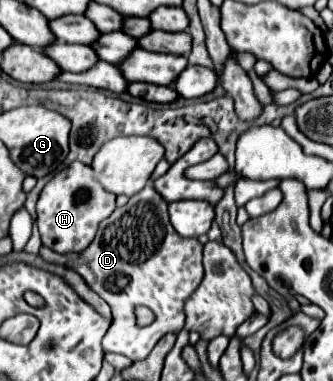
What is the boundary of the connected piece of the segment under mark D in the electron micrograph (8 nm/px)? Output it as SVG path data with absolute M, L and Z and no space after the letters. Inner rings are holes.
M152 184L134 194L126 206L116 208L108 220L100 222L94 242L76 256L62 256L50 248L42 248L40 256L46 262L70 266L86 284L108 302L112 308L112 324L104 336L104 354L122 354L130 360L144 360L156 342L168 334L178 334L184 328L184 302L202 280L202 244L196 238L182 238L168 220L168 202ZM136 306L146 306L154 312L154 322L138 326Z

